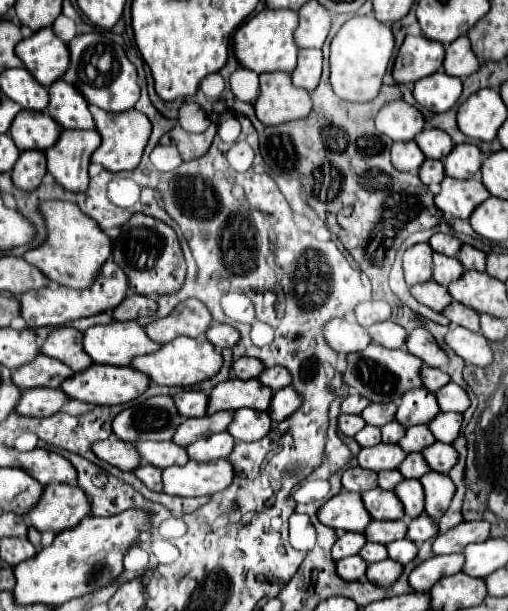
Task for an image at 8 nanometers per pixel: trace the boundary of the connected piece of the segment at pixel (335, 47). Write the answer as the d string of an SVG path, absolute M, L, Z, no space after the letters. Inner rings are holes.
M354 16L338 30L330 44L330 82L342 100L368 102L380 92L384 72L388 68L394 48L394 36L388 24L374 20L374 16Z

